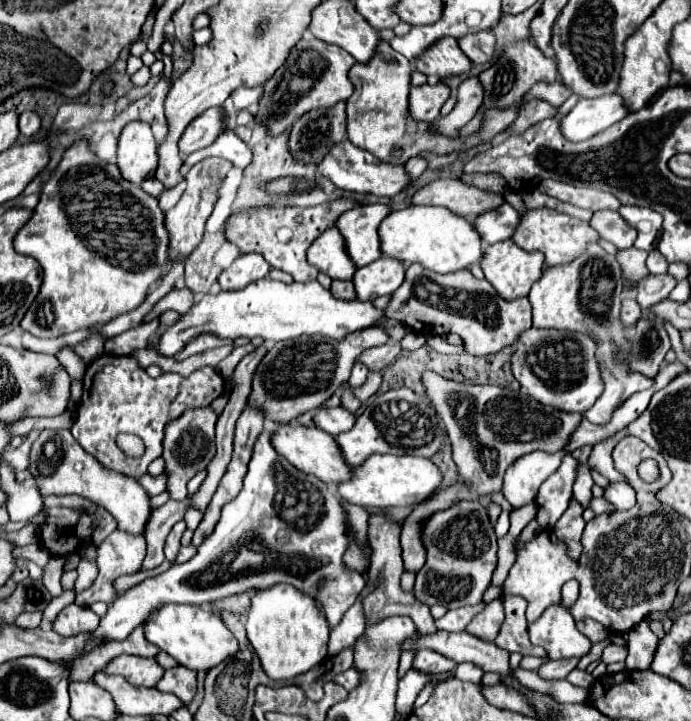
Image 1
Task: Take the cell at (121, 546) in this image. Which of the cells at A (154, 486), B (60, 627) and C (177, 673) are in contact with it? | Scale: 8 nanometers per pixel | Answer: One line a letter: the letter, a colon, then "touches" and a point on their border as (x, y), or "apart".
A: apart
B: touches (80, 605)
C: apart

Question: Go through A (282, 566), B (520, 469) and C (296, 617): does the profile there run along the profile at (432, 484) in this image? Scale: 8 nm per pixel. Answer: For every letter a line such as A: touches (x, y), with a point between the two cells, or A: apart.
A: touches (338, 496)
B: apart
C: apart

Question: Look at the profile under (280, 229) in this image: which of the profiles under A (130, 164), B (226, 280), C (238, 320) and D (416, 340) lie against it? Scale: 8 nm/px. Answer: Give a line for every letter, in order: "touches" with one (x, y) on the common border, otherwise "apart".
A: apart
B: touches (260, 255)
C: touches (305, 281)
D: apart

